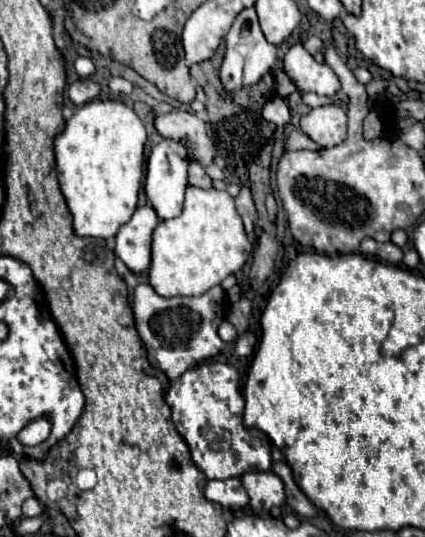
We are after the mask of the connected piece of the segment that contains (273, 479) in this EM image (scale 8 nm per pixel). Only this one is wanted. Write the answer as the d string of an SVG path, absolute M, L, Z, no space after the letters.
M251 471L241 477L241 483L251 499L253 511L281 507L285 503L283 481L271 471Z

